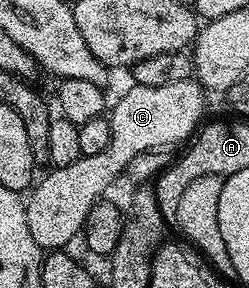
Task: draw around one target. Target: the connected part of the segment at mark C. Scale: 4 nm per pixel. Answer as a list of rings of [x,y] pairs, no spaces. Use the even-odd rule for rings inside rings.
[[[196,79],[171,82],[167,86],[133,84],[130,89],[118,98],[113,113],[112,108],[108,113],[111,142],[107,142],[107,150],[90,156],[81,155],[71,162],[71,166],[50,167],[49,173],[32,185],[25,200],[27,230],[31,230],[31,238],[35,238],[43,250],[64,249],[69,246],[65,244],[80,237],[87,214],[91,214],[91,206],[108,193],[105,191],[116,182],[117,175],[120,177],[124,173],[131,158],[144,152],[168,149],[168,144],[177,144],[180,140],[188,141],[198,131],[207,93]]]

